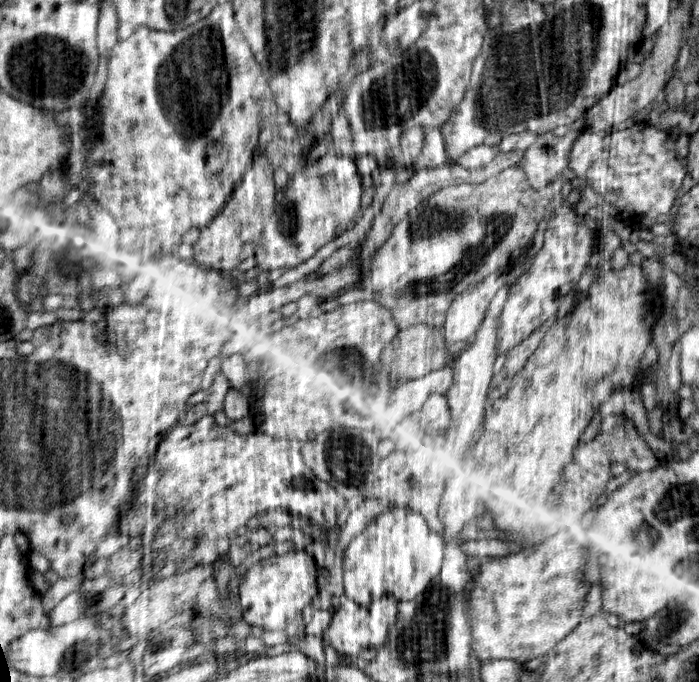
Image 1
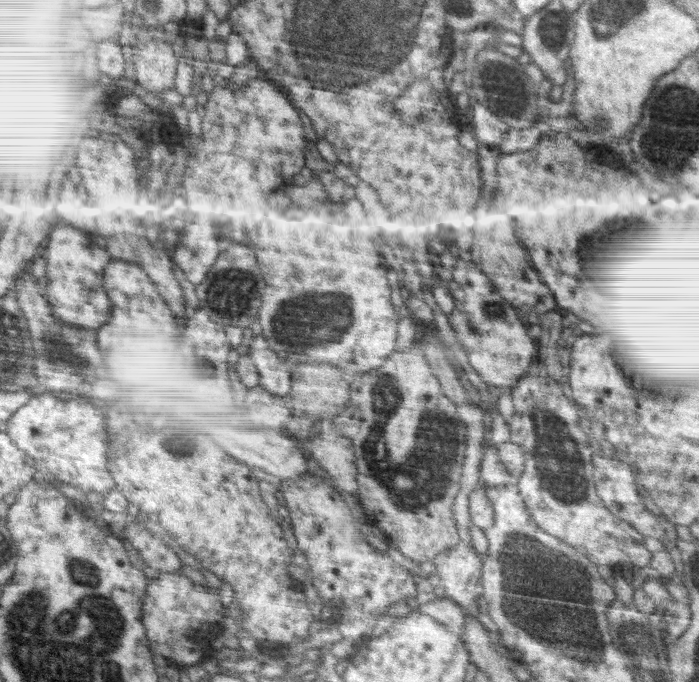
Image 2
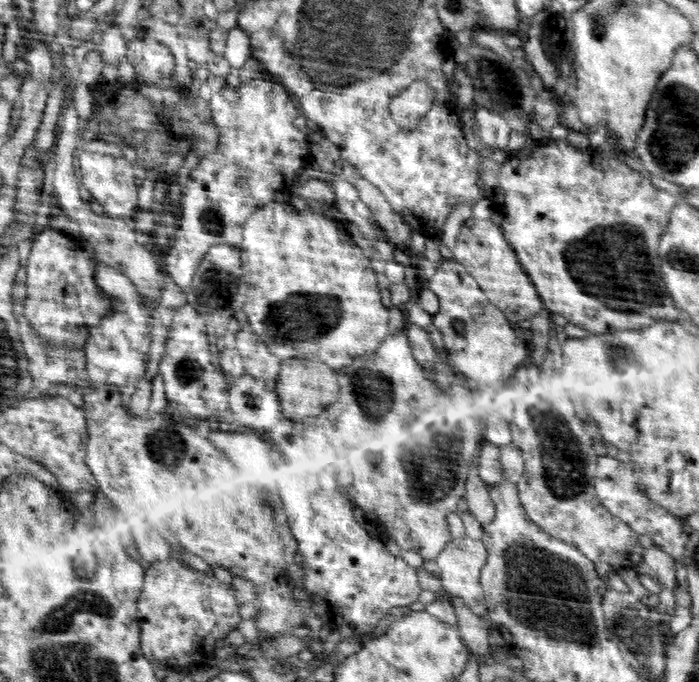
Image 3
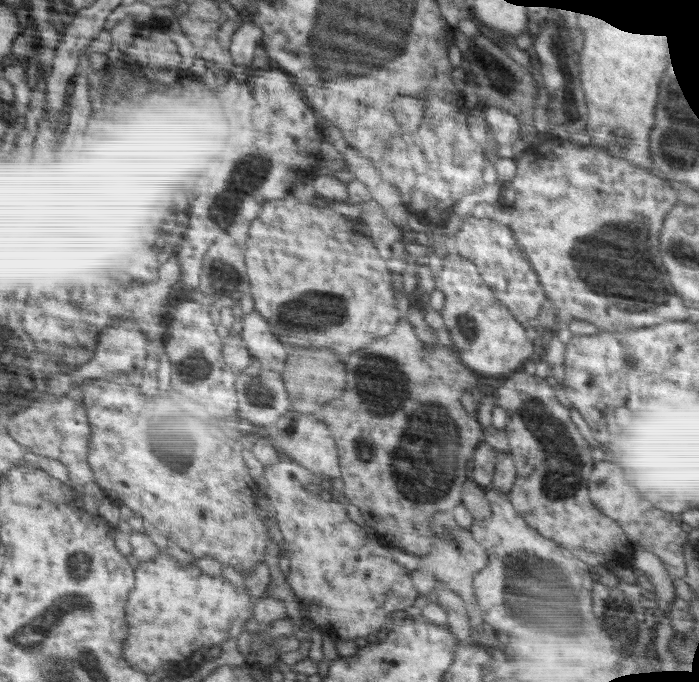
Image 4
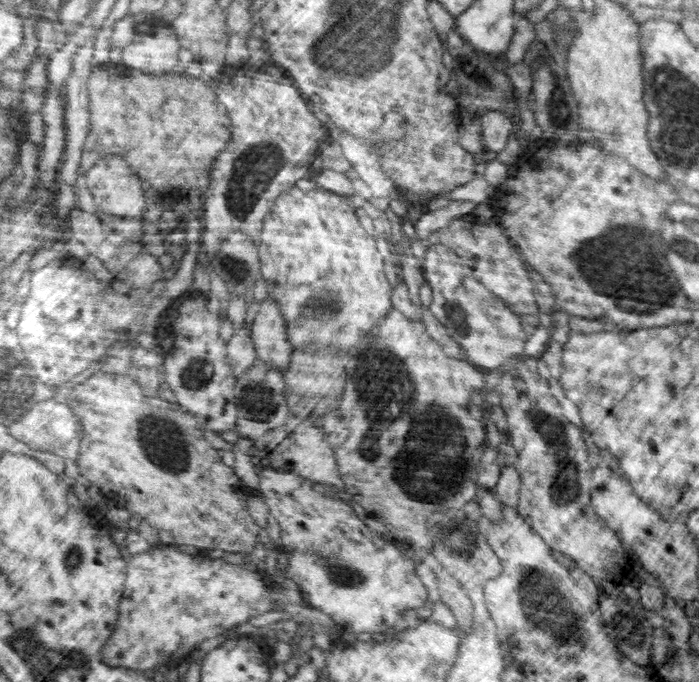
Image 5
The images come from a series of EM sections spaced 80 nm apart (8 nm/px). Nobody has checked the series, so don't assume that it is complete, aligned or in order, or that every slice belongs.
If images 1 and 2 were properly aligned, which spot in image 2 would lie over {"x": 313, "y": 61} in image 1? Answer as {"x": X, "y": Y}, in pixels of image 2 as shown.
{"x": 605, "y": 384}

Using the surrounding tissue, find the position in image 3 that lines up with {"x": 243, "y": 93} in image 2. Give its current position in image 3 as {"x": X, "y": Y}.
{"x": 243, "y": 95}

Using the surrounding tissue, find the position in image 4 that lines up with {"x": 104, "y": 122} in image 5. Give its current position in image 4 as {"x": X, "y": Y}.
{"x": 105, "y": 110}

